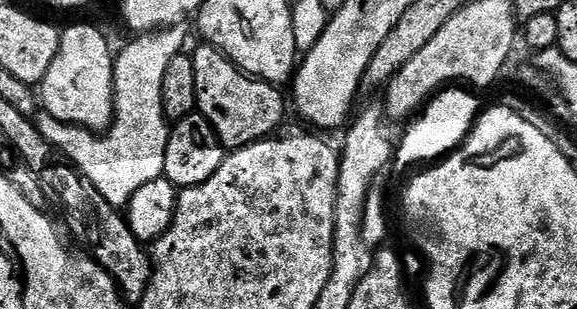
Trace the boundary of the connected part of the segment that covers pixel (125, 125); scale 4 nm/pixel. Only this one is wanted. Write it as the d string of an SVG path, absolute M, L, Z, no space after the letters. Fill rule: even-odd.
M180 24L134 36L133 42L121 54L116 54L113 63L113 123L107 135L98 135L79 125L65 124L48 115L36 118L35 124L49 144L54 150L64 152L108 205L128 206L131 195L135 195L139 187L164 174L171 125L165 120L163 111L163 74L171 59L186 48L185 28Z

